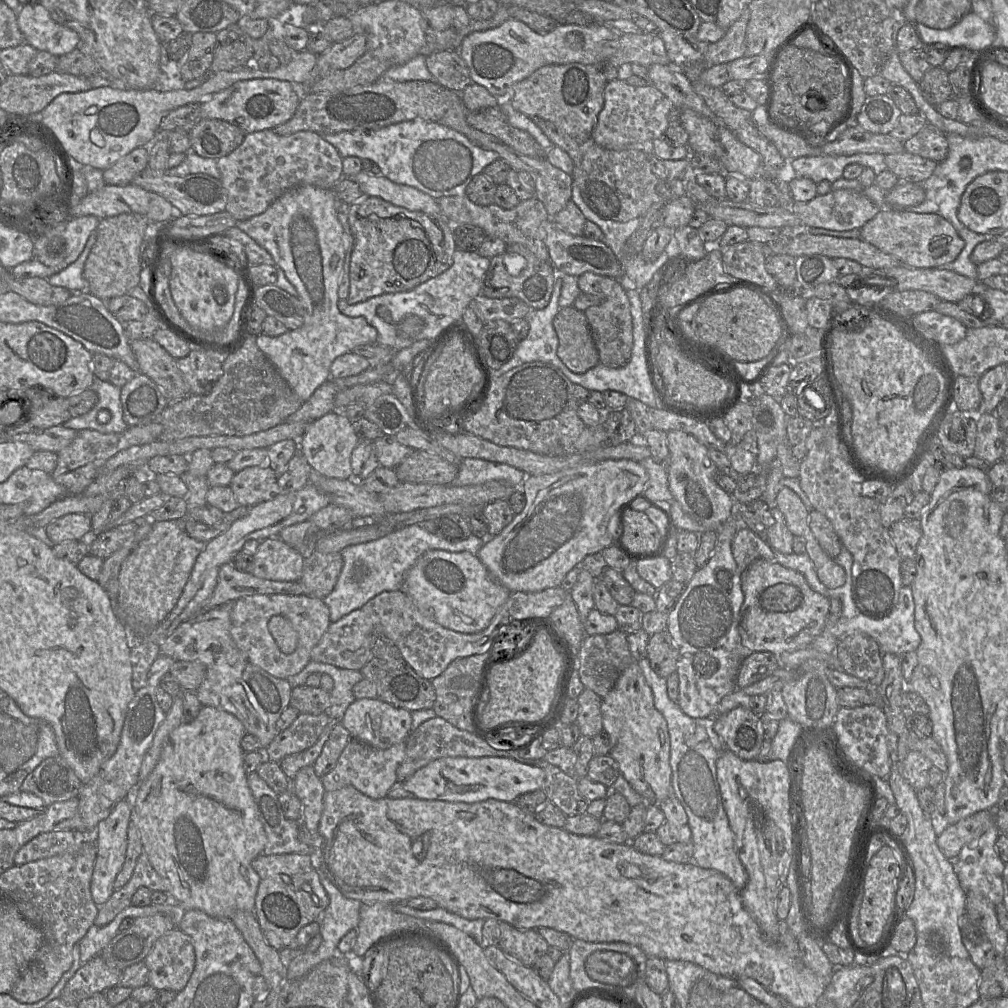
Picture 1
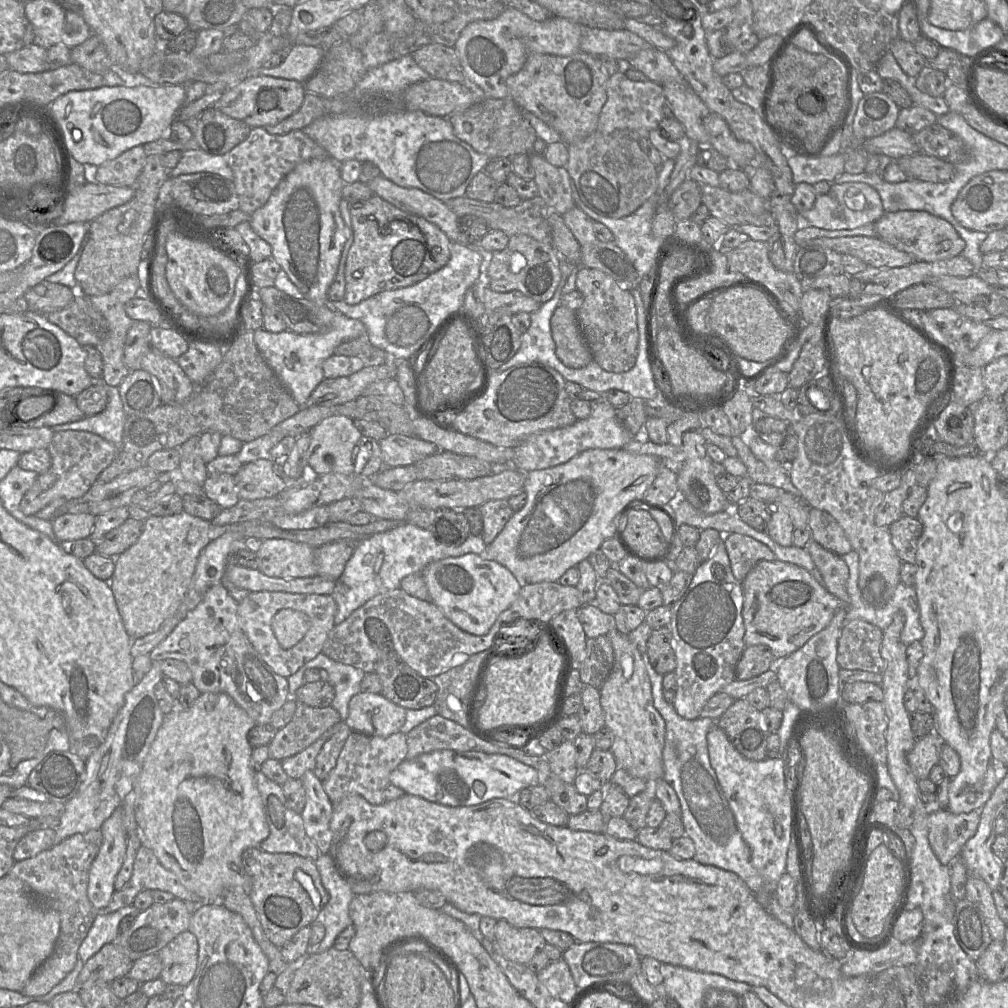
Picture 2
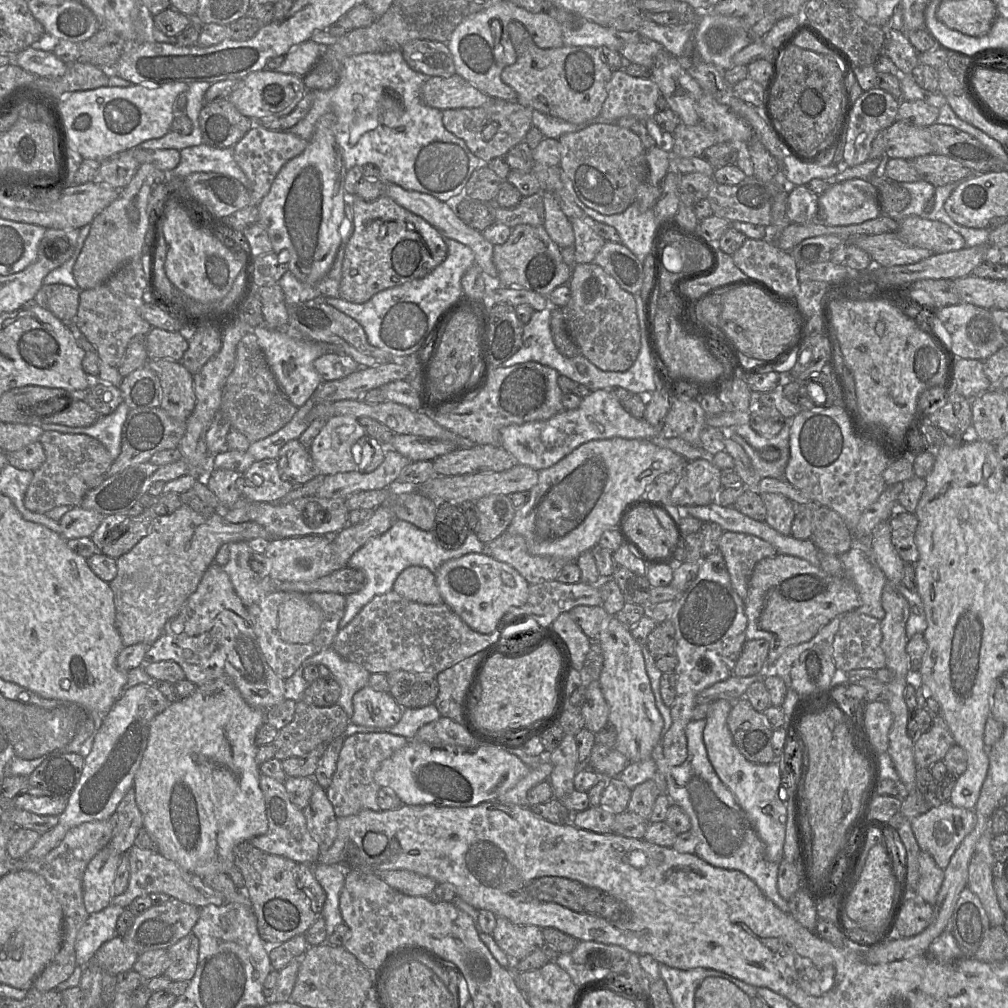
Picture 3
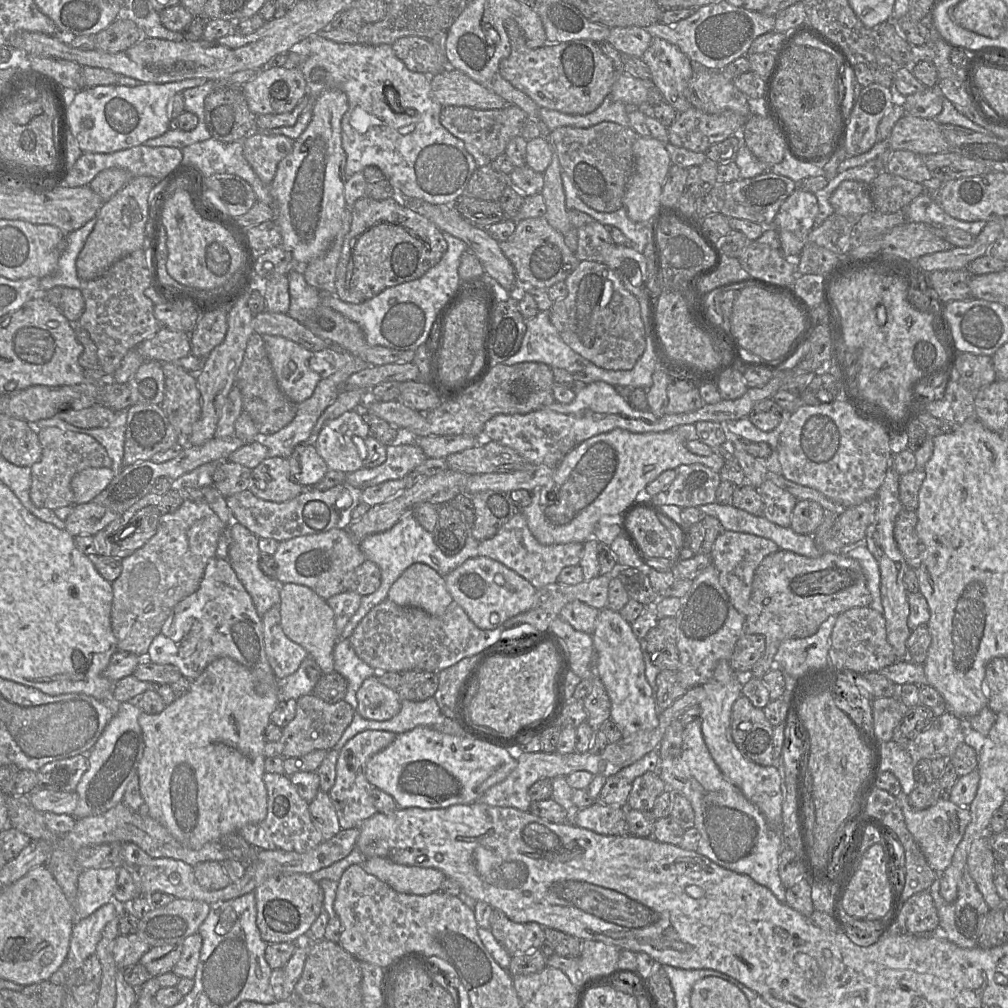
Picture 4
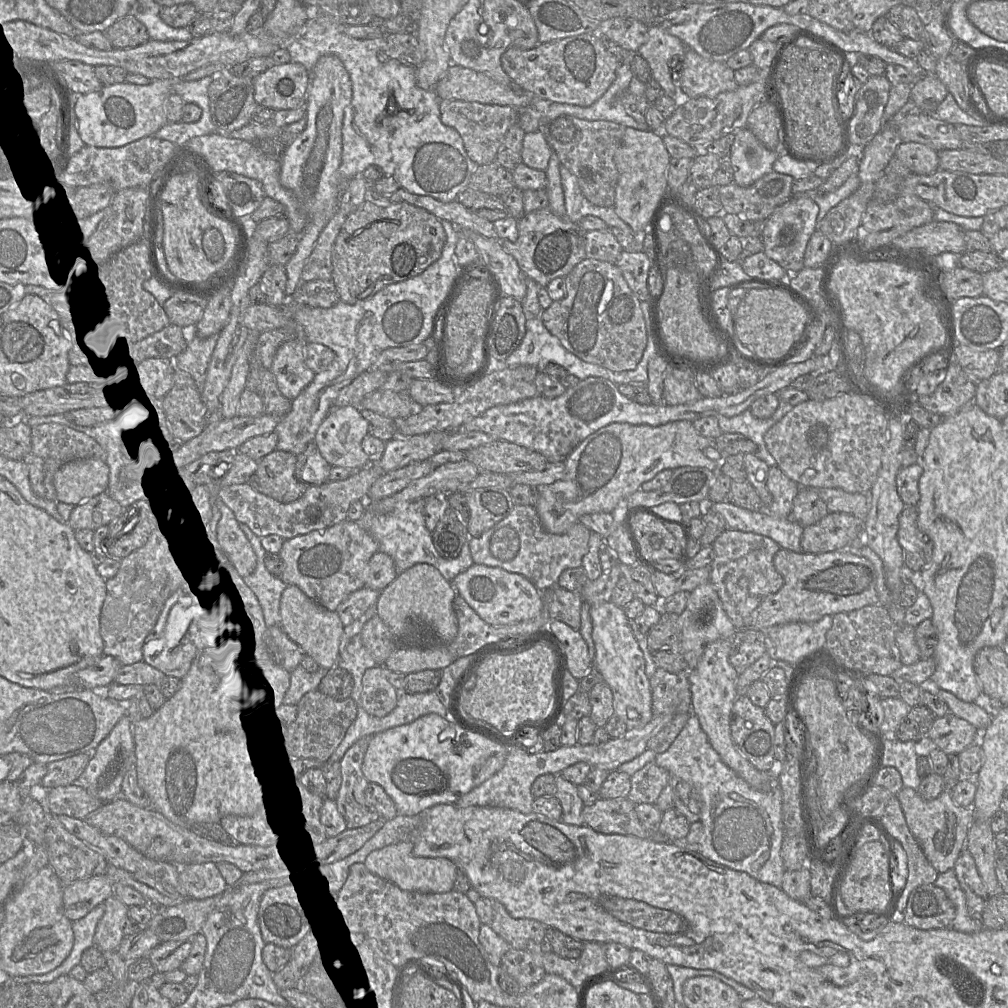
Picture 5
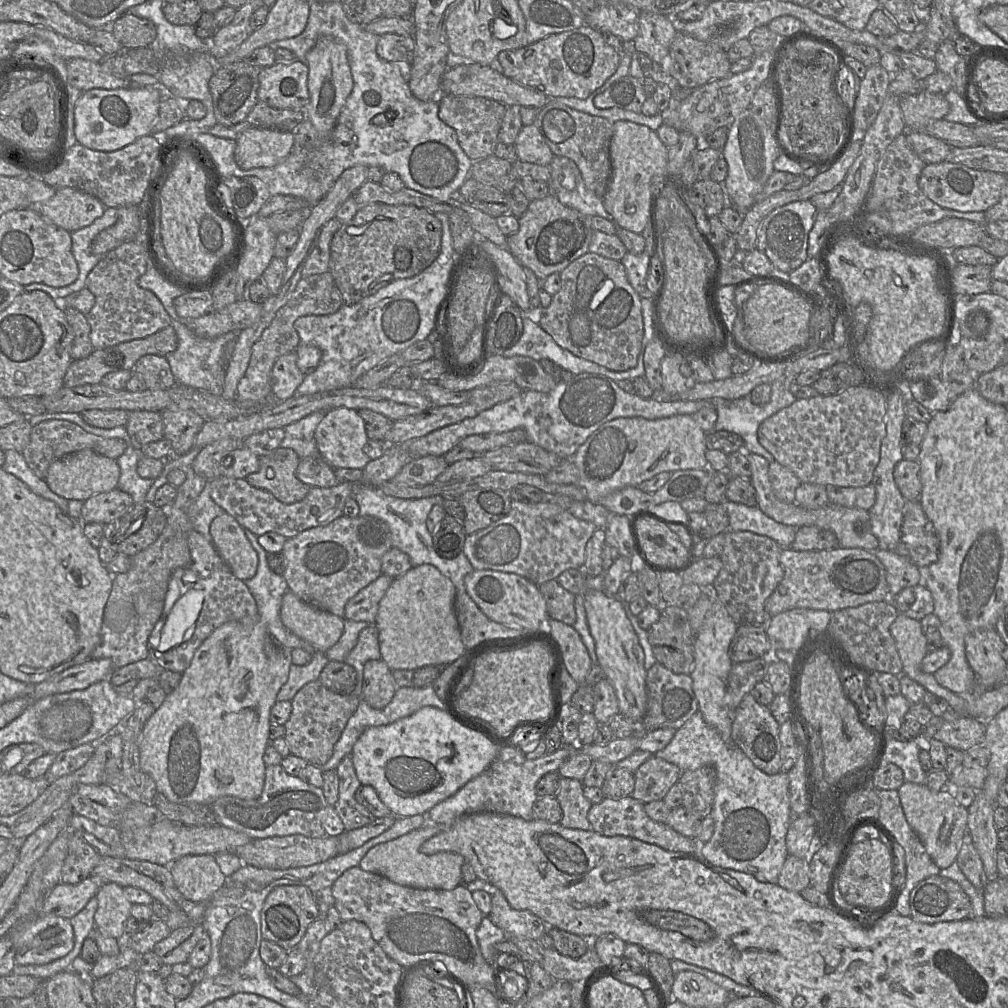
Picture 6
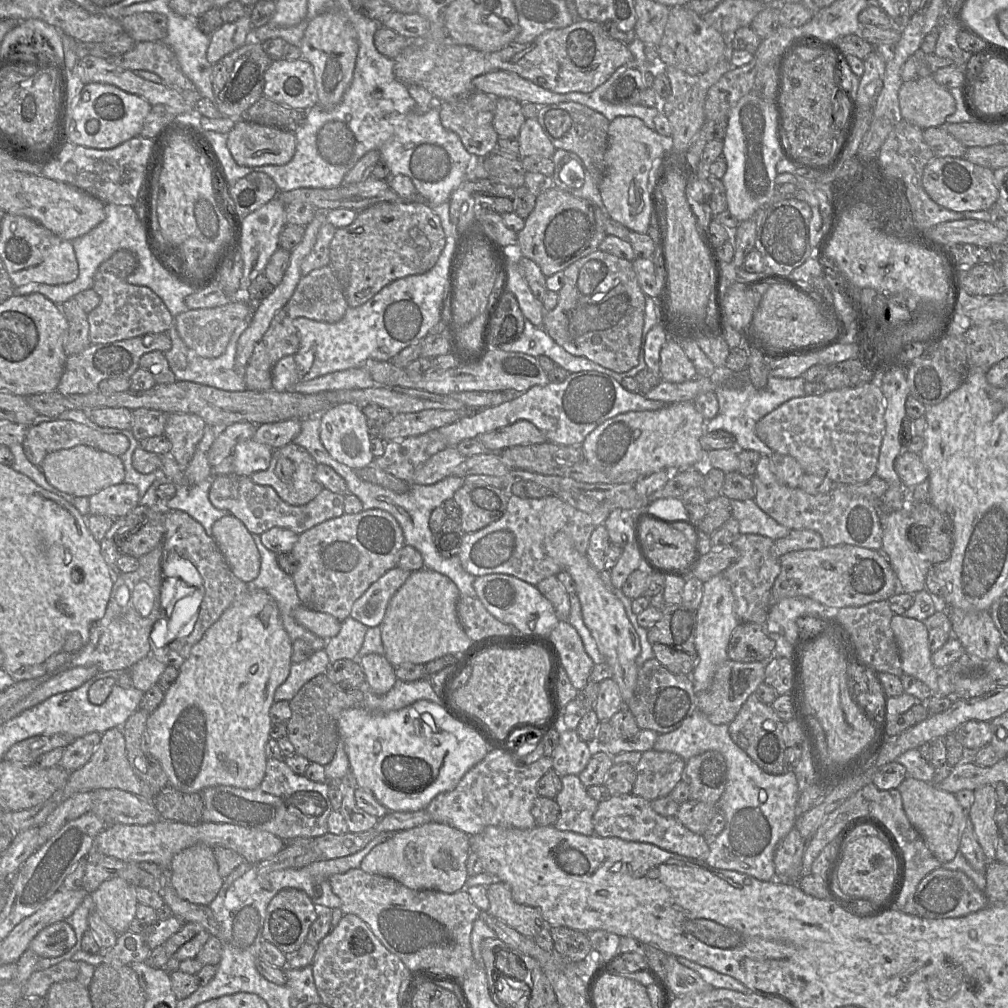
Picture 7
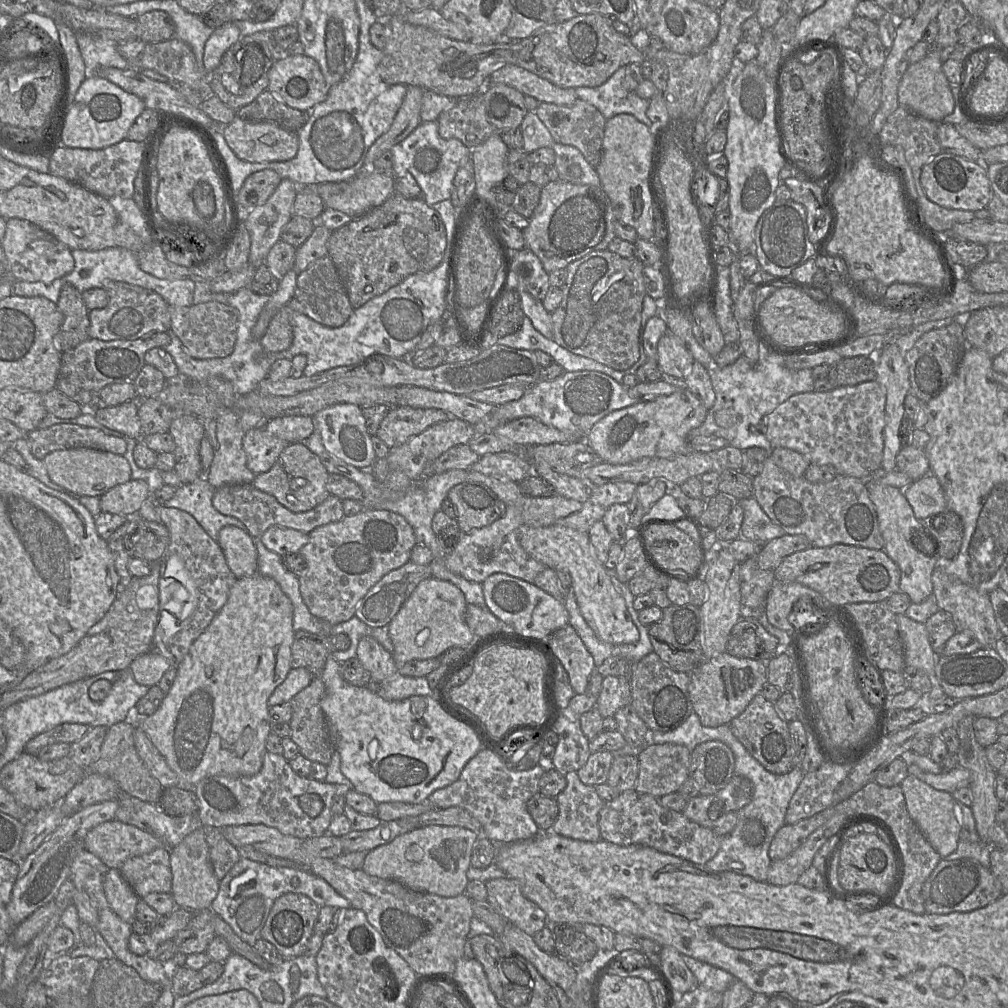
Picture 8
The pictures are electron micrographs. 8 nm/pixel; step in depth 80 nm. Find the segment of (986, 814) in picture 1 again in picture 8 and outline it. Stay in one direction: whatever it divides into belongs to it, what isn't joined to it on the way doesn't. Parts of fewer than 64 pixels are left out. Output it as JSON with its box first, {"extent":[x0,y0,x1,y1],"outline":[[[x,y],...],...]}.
{"extent":[900,774,960,858],"outline":[[[911,774],[900,786],[911,819],[941,858],[946,858],[956,850],[960,839],[959,815],[952,794],[936,790]]]}

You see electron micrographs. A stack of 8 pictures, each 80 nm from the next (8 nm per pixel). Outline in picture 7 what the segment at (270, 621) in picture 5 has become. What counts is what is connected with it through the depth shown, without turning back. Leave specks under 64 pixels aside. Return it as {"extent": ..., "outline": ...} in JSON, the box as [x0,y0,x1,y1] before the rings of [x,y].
{"extent":[249,534,325,651],"outline":[[[252,534],[252,538],[260,555],[260,571],[258,576],[249,583],[250,586],[254,589],[265,590],[275,600],[283,627],[292,642],[302,639],[314,651],[324,649],[325,639],[316,636],[298,624],[292,616],[292,611],[301,605],[292,576],[280,568],[277,562],[277,553],[262,544],[260,535]]]}

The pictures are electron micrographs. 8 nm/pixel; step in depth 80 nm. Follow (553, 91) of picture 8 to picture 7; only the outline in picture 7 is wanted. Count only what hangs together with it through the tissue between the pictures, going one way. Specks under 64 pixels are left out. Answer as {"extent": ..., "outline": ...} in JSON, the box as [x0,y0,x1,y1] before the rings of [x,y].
{"extent":[471,70,566,106],"outline":[[[494,70],[475,77],[471,91],[495,95],[498,98],[511,98],[520,103],[534,103],[539,106],[557,104],[566,101],[565,94],[547,90],[506,70]]]}

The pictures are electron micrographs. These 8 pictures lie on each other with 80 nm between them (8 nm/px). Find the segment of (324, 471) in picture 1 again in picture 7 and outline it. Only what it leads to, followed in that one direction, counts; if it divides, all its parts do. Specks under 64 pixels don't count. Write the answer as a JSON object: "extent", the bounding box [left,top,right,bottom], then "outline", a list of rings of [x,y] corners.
{"extent":[319,403,375,470],"outline":[[[355,403],[338,404],[326,409],[319,418],[320,440],[332,458],[353,470],[364,468],[373,462],[375,457],[370,450],[371,436],[361,406]]]}

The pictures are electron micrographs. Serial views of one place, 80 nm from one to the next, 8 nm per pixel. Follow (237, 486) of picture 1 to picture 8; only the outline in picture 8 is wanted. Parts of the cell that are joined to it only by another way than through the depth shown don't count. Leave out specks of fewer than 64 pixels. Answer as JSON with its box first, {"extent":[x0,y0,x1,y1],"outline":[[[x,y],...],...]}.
{"extent":[252,442,330,512],"outline":[[[293,442],[280,453],[269,471],[255,475],[252,484],[256,489],[275,497],[288,510],[305,512],[313,509],[330,495],[326,488],[328,476],[328,471],[316,454],[303,442]]]}

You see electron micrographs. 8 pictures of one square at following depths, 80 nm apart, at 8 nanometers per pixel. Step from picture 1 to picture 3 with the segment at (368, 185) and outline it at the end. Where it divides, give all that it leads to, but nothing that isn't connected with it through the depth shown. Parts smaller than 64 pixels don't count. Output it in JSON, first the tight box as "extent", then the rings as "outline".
{"extent":[385,183,497,277],"outline":[[[394,183],[385,184],[385,195],[393,199],[397,204],[409,210],[410,212],[424,218],[428,223],[435,227],[444,237],[456,240],[469,247],[475,256],[475,263],[483,272],[497,277],[497,270],[493,264],[493,248],[494,245],[488,242],[482,232],[477,231],[466,225],[454,212],[453,208],[446,202],[429,194],[406,190]]]}

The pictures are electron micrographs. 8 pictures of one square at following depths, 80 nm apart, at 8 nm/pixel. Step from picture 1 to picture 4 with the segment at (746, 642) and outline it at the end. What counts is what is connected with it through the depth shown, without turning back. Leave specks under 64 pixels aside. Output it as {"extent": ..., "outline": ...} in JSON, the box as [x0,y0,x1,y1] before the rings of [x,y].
{"extent":[745,549,872,679],"outline":[[[778,549],[775,553],[766,556],[754,574],[748,615],[745,621],[745,633],[764,635],[766,648],[749,675],[762,679],[774,667],[774,656],[783,641],[812,636],[829,616],[838,616],[852,608],[869,607],[871,601],[872,597],[861,565],[846,554],[822,553],[818,558],[809,558]]]}

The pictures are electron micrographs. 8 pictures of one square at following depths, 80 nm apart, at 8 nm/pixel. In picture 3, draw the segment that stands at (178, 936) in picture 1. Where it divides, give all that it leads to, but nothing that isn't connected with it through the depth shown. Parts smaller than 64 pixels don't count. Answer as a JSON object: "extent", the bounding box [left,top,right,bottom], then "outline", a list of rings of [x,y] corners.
{"extent":[164,932,199,981],"outline":[[[191,932],[167,949],[170,965],[164,976],[171,981],[191,981],[195,975],[198,957],[199,940]]]}

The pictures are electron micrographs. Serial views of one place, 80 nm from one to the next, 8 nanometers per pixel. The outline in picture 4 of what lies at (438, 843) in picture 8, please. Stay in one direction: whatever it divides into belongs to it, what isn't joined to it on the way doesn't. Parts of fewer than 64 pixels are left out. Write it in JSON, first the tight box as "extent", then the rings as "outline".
{"extent":[360,857,445,895],"outline":[[[382,857],[365,858],[360,866],[394,891],[405,894],[428,895],[437,892],[445,879],[444,873],[438,869],[400,865]]]}

